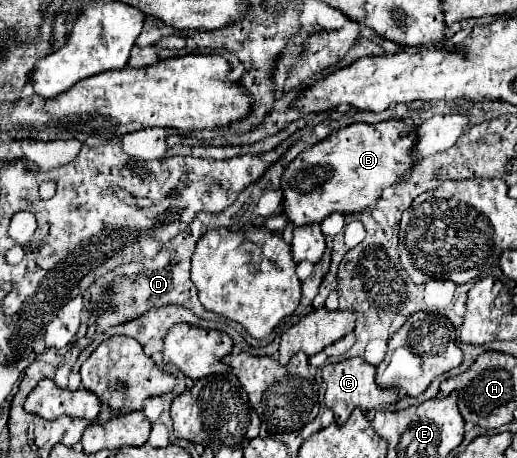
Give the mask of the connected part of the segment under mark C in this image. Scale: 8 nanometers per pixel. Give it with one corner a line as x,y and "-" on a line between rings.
358,357
340,361
340,363
332,363
322,369
322,379
326,383
324,403
328,409
332,409
336,425
344,425
344,421
350,417
350,413
356,407
360,407
362,413
368,413
370,409
376,409
376,407
394,405
400,399
398,389
378,389
378,385
374,383
374,377
376,377
376,367
372,367
370,363
366,363
364,359
358,359

